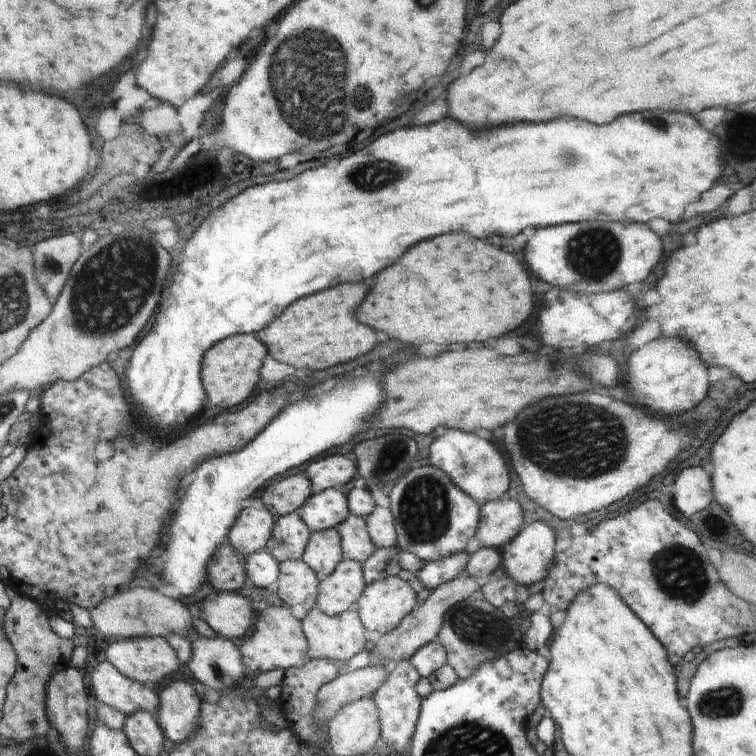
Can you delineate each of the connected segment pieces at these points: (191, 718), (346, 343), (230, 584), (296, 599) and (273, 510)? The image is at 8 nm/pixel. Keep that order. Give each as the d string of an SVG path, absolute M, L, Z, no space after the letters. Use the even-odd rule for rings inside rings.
M169 680L160 686L156 720L168 744L180 744L200 724L200 695L184 680Z
M362 280L358 284L338 284L334 288L320 291L320 294L300 298L282 312L270 328L256 334L260 341L270 346L270 354L278 362L292 366L306 366L310 370L324 370L344 362L352 362L364 356L377 346L376 332L356 320L356 308L372 288L372 280ZM302 324L302 326L300 326ZM302 356L302 358L300 358Z
M224 542L216 548L206 568L207 582L215 592L234 593L249 585L245 569L245 556L232 544Z
M302 559L279 563L277 594L286 607L302 604L309 609L317 603L319 580Z
M304 473L274 480L262 494L262 503L272 518L286 516L299 508L312 494L310 480Z

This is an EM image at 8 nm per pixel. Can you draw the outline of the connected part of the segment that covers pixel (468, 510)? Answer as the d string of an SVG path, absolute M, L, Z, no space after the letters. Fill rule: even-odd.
M432 464L422 466L422 468L411 468L410 472L406 472L398 482L395 482L389 497L389 509L397 534L396 547L398 550L408 551L414 556L418 556L422 562L437 561L460 554L460 552L466 552L470 538L477 532L478 522L480 522L480 505L472 500L466 492L462 492L444 470L440 470Z

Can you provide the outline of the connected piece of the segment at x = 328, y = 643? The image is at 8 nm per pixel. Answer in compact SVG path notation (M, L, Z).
M355 607L340 612L338 616L325 615L319 608L314 608L301 620L302 630L308 643L308 659L327 658L335 663L342 664L364 651L368 638L364 624Z

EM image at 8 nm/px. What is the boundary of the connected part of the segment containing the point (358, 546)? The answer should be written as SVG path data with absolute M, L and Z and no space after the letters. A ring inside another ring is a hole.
M349 512L348 516L338 524L336 530L340 534L344 559L363 563L377 549L376 545L370 540L365 518L360 518Z

